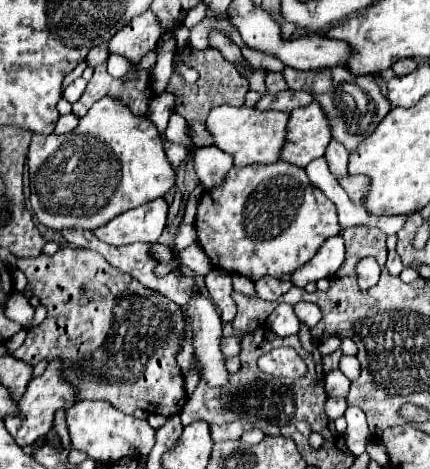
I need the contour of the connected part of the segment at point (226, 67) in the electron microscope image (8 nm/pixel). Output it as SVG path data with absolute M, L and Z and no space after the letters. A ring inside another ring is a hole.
M188 45L184 51L184 61L200 73L198 81L194 85L186 85L180 79L180 75L174 73L170 79L168 91L172 91L176 95L174 111L180 113L192 125L194 145L206 147L206 145L212 145L212 133L206 127L208 111L212 111L212 107L218 107L218 105L244 105L244 95L248 93L248 81L236 71L236 67L218 49L212 49L212 47L198 51L192 45Z

